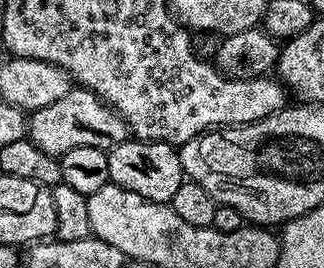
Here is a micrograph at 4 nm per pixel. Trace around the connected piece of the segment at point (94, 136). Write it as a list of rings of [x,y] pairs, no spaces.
[[[76,85],[66,93],[66,97],[54,101],[54,105],[31,112],[26,119],[26,135],[34,145],[38,145],[38,149],[59,157],[75,147],[117,147],[126,142],[130,132],[124,118],[113,107],[109,107],[94,92]]]

